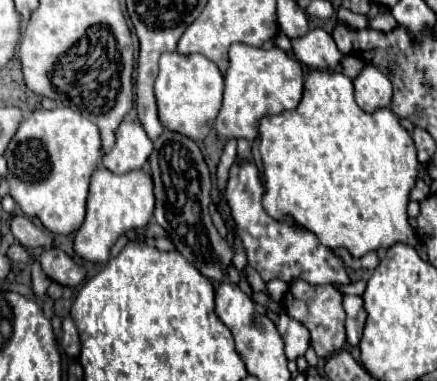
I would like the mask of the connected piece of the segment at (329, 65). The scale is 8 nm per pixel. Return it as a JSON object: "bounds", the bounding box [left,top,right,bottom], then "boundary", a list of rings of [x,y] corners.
{"bounds":[292,29,344,69],"boundary":[[[312,29],[304,37],[292,39],[292,53],[312,69],[334,69],[344,57],[324,29]]]}

